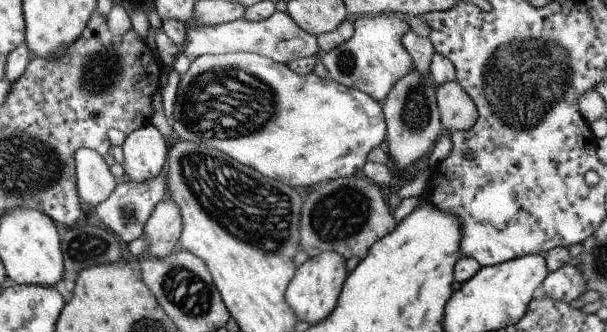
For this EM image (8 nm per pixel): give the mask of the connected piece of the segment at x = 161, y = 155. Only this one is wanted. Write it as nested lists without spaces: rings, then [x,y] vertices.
[[[149,122],[128,134],[123,149],[124,173],[133,182],[147,182],[165,171],[170,141]]]

